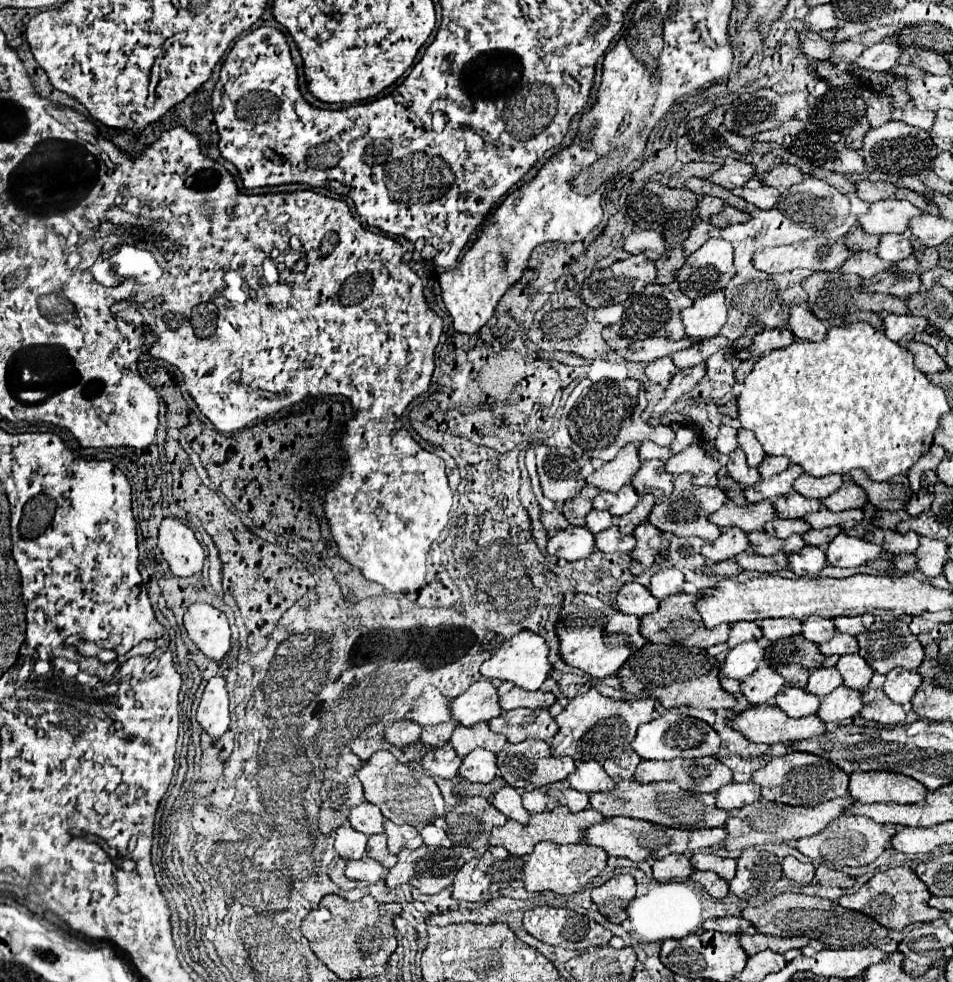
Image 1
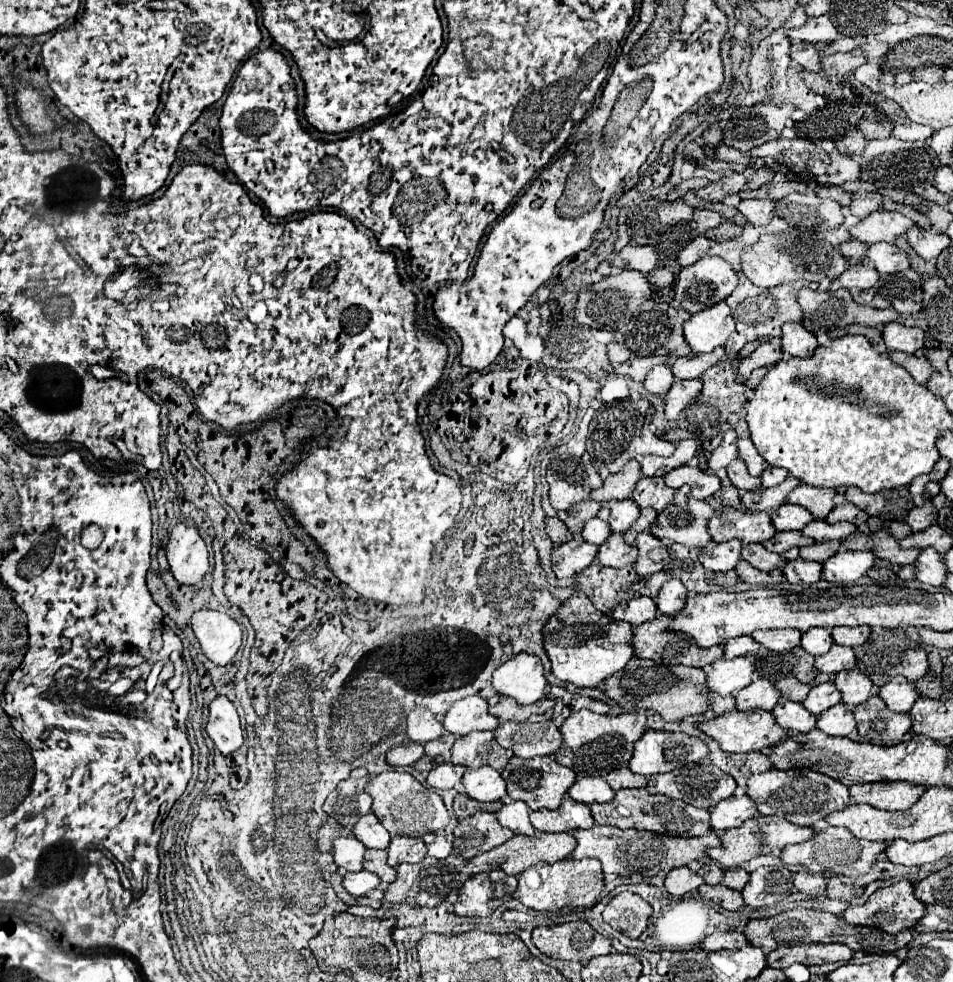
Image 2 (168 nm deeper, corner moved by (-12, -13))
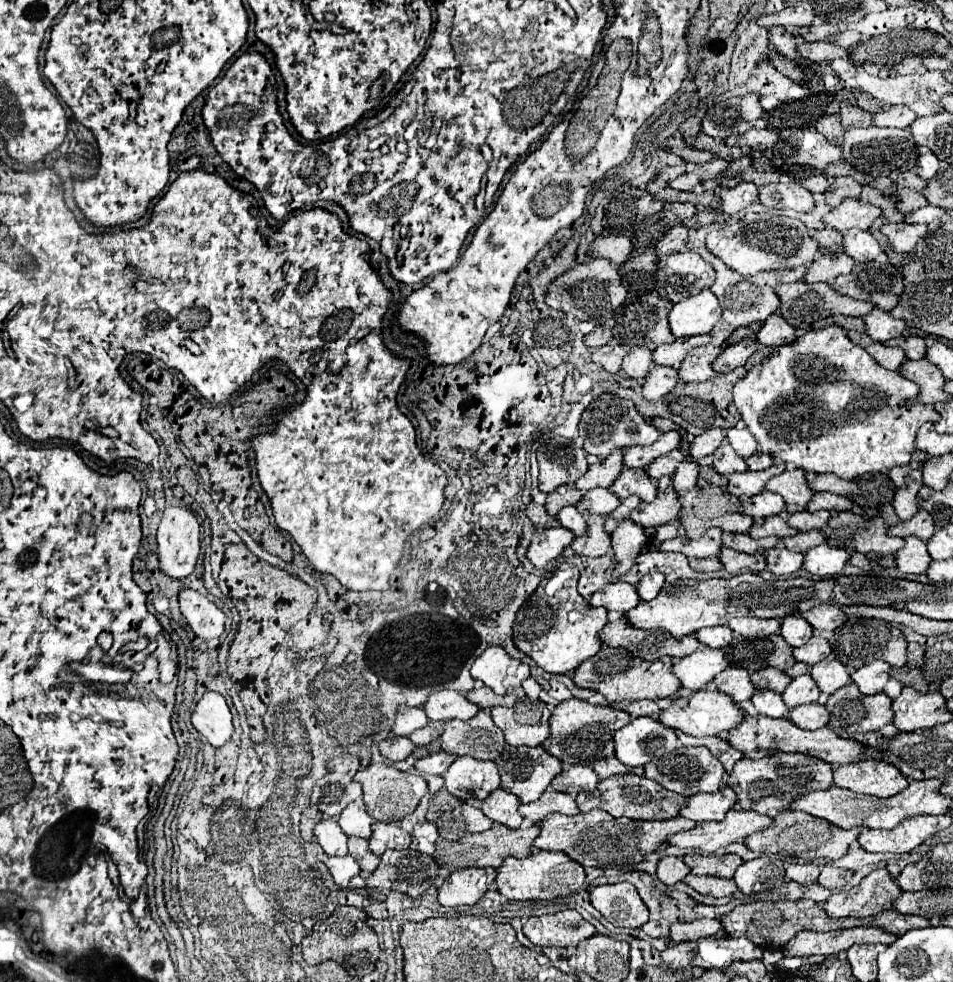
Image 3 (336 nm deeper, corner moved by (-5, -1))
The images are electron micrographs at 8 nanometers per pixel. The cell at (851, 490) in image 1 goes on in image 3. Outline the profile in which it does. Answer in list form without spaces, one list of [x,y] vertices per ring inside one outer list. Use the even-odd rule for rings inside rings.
[[[815,492],[813,500],[807,506],[809,512],[817,512],[817,510],[841,512],[841,510],[849,510],[849,508],[851,508],[851,502],[845,496],[837,496],[831,492]]]

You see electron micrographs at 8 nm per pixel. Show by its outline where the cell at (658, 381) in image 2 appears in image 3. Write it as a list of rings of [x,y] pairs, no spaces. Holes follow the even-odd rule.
[[[639,346],[635,350],[631,350],[625,358],[623,358],[623,370],[627,376],[635,378],[635,380],[643,380],[647,370],[653,366],[651,360],[651,350],[647,346]]]

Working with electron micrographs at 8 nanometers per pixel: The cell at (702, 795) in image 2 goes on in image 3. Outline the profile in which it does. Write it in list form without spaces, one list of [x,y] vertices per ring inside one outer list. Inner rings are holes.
[[[689,746],[689,748],[679,748],[667,756],[655,758],[645,766],[645,776],[661,784],[663,788],[677,792],[685,798],[697,794],[697,792],[717,792],[721,788],[723,780],[723,764],[705,748],[705,746]]]

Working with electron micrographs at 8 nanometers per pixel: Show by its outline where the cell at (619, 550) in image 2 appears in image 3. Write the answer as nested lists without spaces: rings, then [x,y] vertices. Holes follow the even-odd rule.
[[[593,514],[587,516],[585,534],[577,536],[569,548],[579,556],[611,556],[611,540],[603,530],[603,518]]]

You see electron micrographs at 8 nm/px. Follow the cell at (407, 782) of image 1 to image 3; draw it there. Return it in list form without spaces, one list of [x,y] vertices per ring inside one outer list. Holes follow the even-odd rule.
[[[371,764],[367,768],[361,768],[355,774],[355,780],[363,786],[363,802],[369,816],[381,822],[395,822],[399,818],[409,816],[417,808],[419,800],[427,794],[427,782],[421,776],[401,772],[387,764]]]

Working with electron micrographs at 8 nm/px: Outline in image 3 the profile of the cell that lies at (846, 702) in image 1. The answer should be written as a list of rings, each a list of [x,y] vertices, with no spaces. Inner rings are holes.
[[[813,702],[813,704],[803,704],[803,706],[791,708],[785,718],[789,722],[793,722],[795,726],[803,728],[803,730],[817,730],[817,728],[827,726],[829,712],[827,712],[827,708],[823,704]]]

